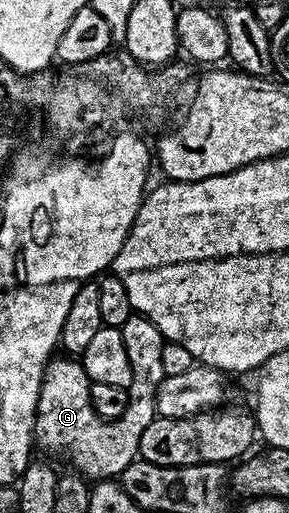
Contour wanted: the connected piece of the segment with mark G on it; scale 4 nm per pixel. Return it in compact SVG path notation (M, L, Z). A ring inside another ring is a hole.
M134 315L121 325L120 331L133 372L127 411L123 411L121 417L106 421L93 410L87 371L80 360L69 355L57 355L50 360L37 404L37 422L33 428L36 448L45 453L62 453L81 477L93 483L120 478L124 469L138 460L139 439L157 416L157 392L166 377L163 371L166 339L159 327L155 327L151 319Z

